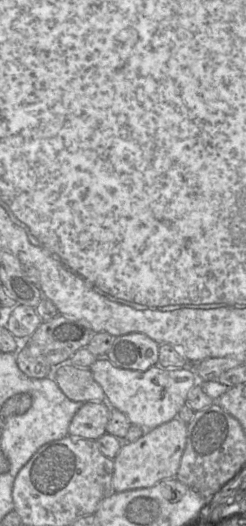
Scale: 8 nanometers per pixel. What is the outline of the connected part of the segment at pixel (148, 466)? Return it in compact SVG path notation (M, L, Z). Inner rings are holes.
M178 417L156 428L146 430L134 442L123 442L115 456L112 488L114 492L149 488L158 482L176 477L186 445L187 424Z

